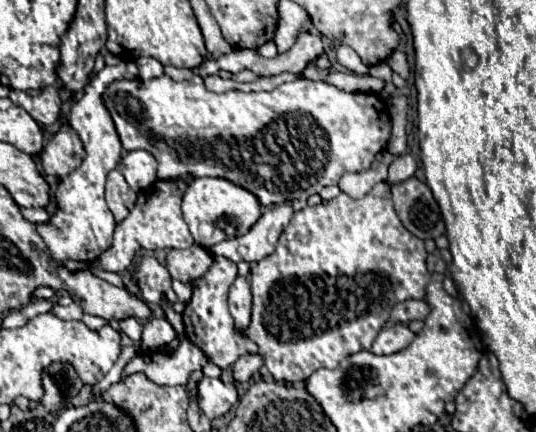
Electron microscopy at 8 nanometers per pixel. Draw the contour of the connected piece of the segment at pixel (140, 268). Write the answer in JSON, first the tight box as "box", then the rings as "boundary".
{"box":[132,256,186,314],"boundary":[[[144,256],[138,262],[138,266],[132,270],[132,278],[136,280],[146,302],[162,306],[162,302],[168,300],[172,304],[174,312],[178,312],[178,314],[184,312],[186,304],[182,304],[178,300],[176,292],[172,290],[170,272],[154,256]]]}

